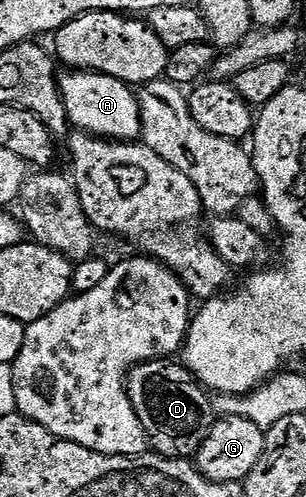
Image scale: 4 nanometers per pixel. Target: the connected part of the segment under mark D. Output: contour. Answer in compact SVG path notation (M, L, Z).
M174 360L141 362L131 369L126 380L126 391L144 424L148 446L153 453L166 458L193 459L204 444L216 421L214 403L201 382Z

